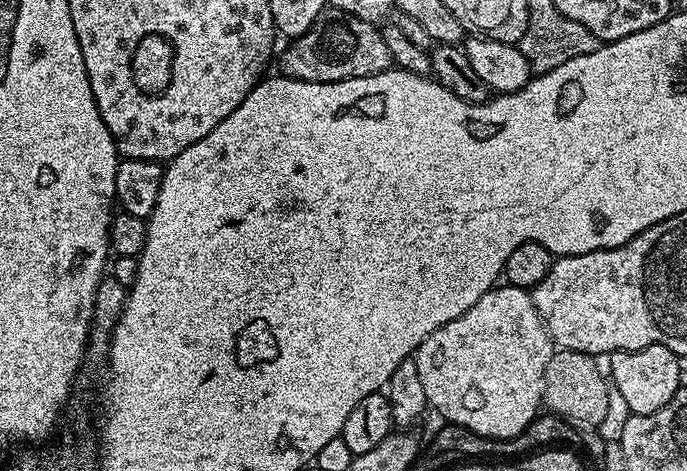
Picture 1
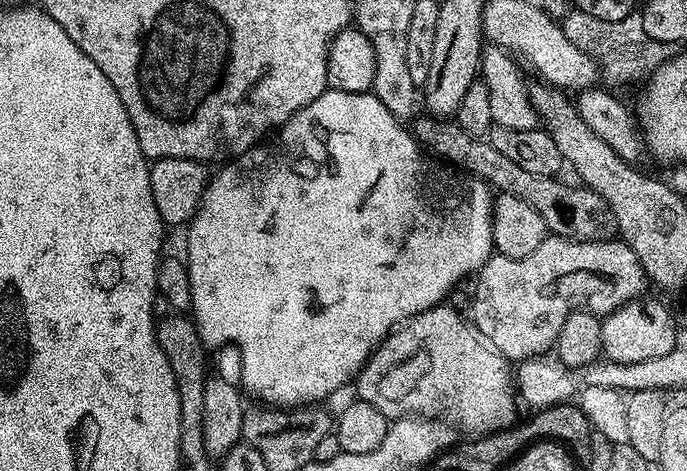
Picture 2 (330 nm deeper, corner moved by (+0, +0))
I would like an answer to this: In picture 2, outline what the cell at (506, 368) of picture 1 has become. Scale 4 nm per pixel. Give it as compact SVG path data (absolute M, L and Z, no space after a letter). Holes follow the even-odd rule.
M447 303L437 304L393 328L361 368L354 381L355 395L370 402L370 406L382 410L382 414L389 418L419 414L425 418L439 418L457 429L469 428L472 434L487 434L509 427L517 419L518 405L518 396L514 391L514 372L509 361L461 313L460 317L454 309L448 307Z

